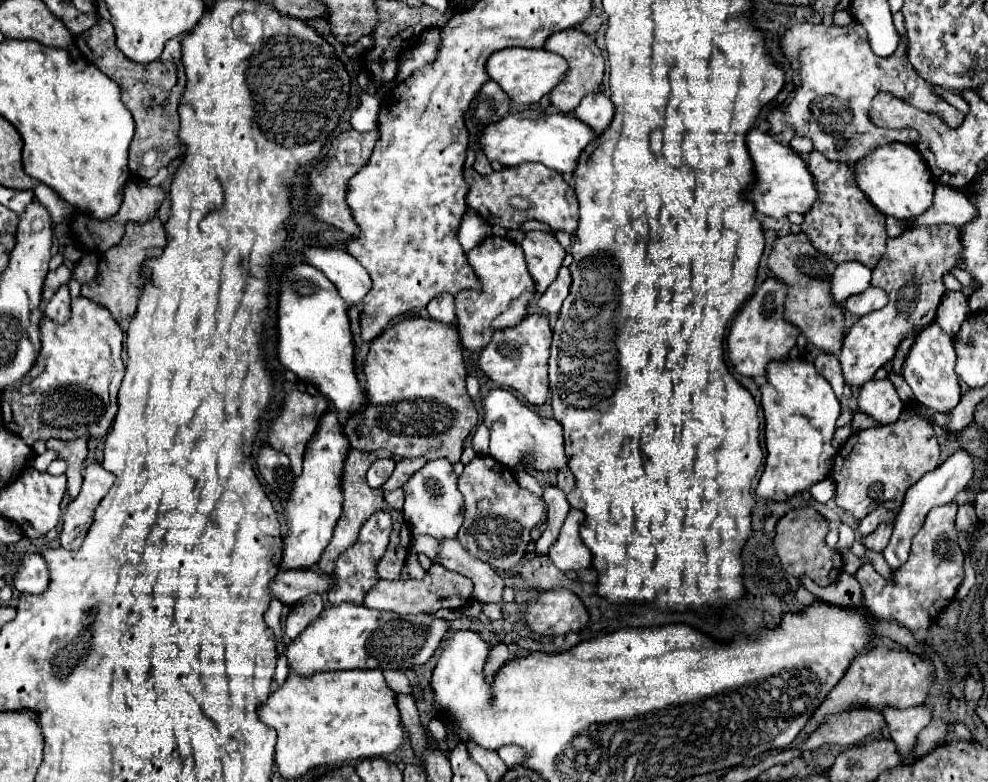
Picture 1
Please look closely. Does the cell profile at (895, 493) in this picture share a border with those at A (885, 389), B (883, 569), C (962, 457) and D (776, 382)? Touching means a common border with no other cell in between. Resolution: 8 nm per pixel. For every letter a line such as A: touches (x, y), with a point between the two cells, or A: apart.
A: touches (894, 421)
B: apart
C: touches (913, 484)
D: touches (832, 463)

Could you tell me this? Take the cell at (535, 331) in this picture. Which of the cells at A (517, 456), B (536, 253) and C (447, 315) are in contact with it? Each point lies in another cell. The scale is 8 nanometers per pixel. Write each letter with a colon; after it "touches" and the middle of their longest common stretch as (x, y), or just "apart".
A: touches (515, 393)
B: apart
C: apart

